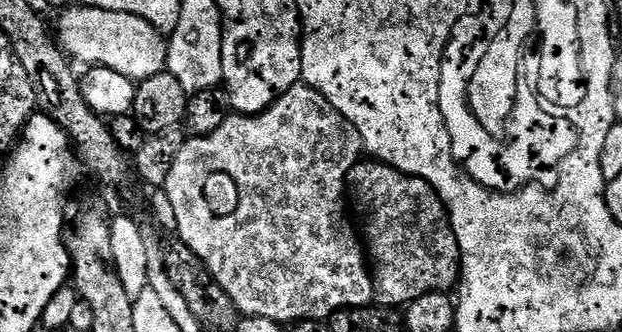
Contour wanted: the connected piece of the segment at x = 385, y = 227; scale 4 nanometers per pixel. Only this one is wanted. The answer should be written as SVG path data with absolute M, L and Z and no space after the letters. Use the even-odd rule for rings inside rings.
M362 159L352 167L346 177L349 200L355 218L366 221L364 245L368 250L368 261L374 279L374 301L382 307L405 307L420 295L444 293L453 290L462 272L460 243L450 225L450 212L438 197L438 192L424 179L402 173L377 159Z

